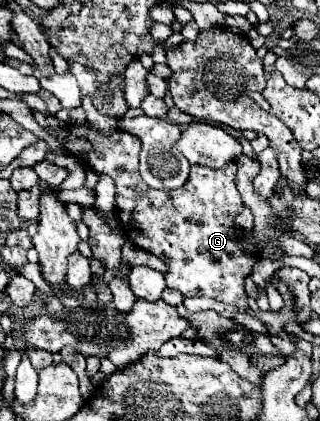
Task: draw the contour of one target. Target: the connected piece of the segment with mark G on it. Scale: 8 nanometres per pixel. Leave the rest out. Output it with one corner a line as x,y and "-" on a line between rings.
86,123
82,127
60,129
56,139
66,153
76,157
76,149
82,151
84,161
98,175
110,175
114,179
116,213
124,235
138,247
162,257
170,267
166,273
170,289
176,289
186,297
212,297
222,303
248,307
244,279
250,275
258,251
252,241
242,241
244,231
234,227
234,217
242,211
240,193
234,185
234,163
228,163
222,169
192,167
182,189
156,191
150,189
138,173
138,137
124,131
114,131
106,137

